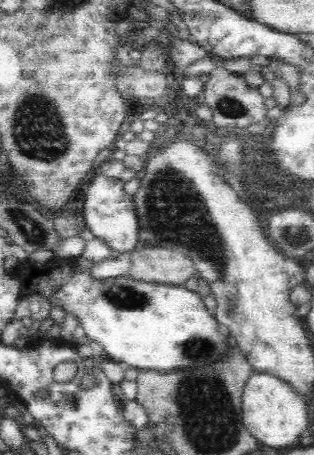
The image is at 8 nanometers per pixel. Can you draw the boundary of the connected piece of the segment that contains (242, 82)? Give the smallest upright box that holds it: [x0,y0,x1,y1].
[204,68,268,129]

